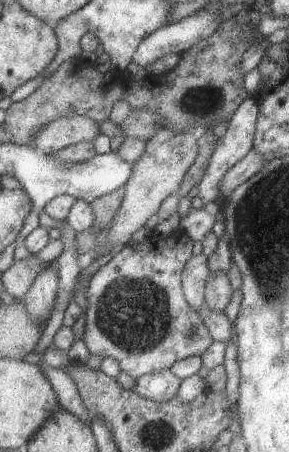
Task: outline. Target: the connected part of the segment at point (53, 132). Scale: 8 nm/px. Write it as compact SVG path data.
M82 114L59 117L43 125L33 140L38 149L55 154L68 146L93 141L95 135L99 134L97 124L91 117Z

